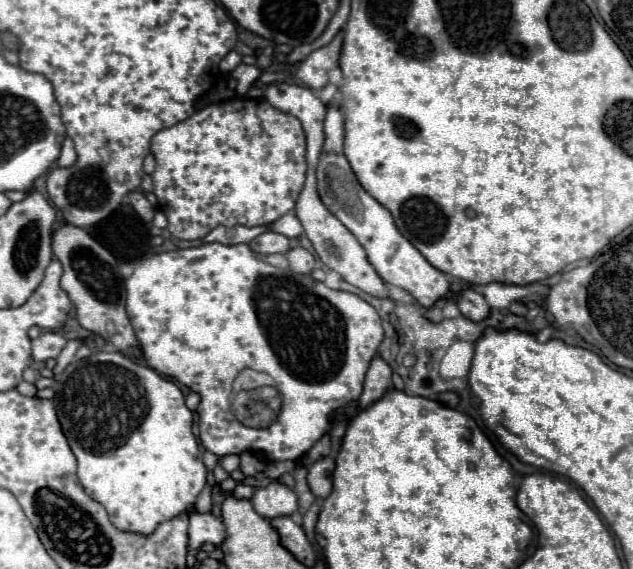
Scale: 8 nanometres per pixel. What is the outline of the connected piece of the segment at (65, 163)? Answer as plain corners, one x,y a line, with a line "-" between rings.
65,137
63,147
61,147
61,155
57,159
57,167
71,167
77,161
77,153
73,147
73,141
69,137

